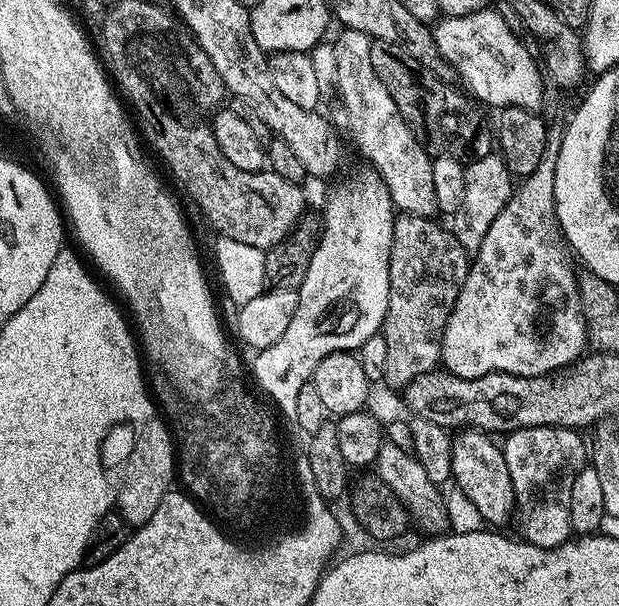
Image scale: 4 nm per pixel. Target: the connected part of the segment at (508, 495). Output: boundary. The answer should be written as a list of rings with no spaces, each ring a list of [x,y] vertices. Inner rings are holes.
[[[464,429],[459,433],[451,436],[451,455],[452,455],[452,473],[451,482],[465,494],[478,507],[483,522],[491,525],[493,528],[503,528],[503,523],[512,523],[514,512],[516,509],[516,494],[514,493],[514,485],[510,481],[510,473],[506,469],[506,461],[504,460],[504,452],[501,444],[496,443],[491,434],[487,431],[478,431],[475,429]]]

